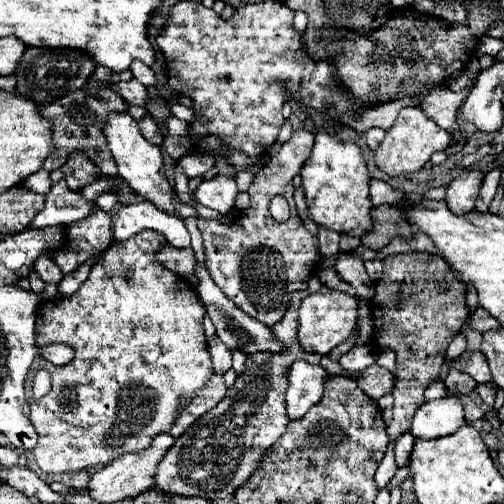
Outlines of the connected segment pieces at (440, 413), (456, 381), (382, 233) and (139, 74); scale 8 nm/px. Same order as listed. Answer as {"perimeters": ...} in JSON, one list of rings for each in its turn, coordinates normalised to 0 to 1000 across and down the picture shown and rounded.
{"perimeters":[[[[873,790],[841,798],[819,833],[813,857],[825,869],[873,869],[905,857],[913,845],[925,841],[921,806],[909,790]]],[[[901,730],[889,738],[881,762],[885,762],[889,774],[905,774],[905,778],[917,778],[917,782],[929,782],[937,770],[944,770],[940,754],[933,754],[933,746],[925,746],[925,738],[917,742],[917,738],[901,734]]],[[[758,405],[750,413],[738,413],[734,425],[742,437],[742,452],[714,472],[726,492],[754,496],[778,476],[778,468],[798,468],[798,472],[817,468],[817,452],[813,452],[813,444],[806,444],[790,409]]],[[[266,119],[266,123],[258,127],[258,139],[262,139],[266,155],[270,155],[278,167],[286,167],[286,171],[302,171],[302,167],[306,167],[306,143],[302,143],[302,135],[290,131],[290,127],[282,127],[282,119]]]]}

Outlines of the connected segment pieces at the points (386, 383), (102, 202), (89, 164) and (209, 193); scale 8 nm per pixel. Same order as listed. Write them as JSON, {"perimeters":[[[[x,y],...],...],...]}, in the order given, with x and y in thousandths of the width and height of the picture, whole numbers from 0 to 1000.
{"perimeters":[[[[742,722],[742,726],[726,730],[726,734],[718,734],[714,746],[706,746],[706,762],[726,786],[750,794],[754,786],[778,778],[782,742],[774,734],[766,734],[766,730],[758,730],[758,726]]],[[[210,381],[210,385],[202,385],[194,397],[190,397],[190,405],[202,413],[202,417],[210,417],[210,421],[218,421],[230,405],[234,405],[234,385],[222,385],[222,381]]],[[[147,298],[119,337],[127,341],[127,357],[143,377],[159,377],[163,369],[187,361],[194,349],[194,333],[163,298]]],[[[425,349],[417,357],[401,357],[389,373],[389,397],[437,425],[452,425],[464,413],[472,373],[464,349]]]]}

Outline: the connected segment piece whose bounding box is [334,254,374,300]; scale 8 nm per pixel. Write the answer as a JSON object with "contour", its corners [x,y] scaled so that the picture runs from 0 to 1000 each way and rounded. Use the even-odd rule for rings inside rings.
{"contour":[[[679,504],[663,528],[663,536],[671,540],[671,548],[690,560],[694,567],[706,571],[710,591],[734,595],[742,587],[742,560],[730,552],[722,520],[706,508],[687,508]]]}

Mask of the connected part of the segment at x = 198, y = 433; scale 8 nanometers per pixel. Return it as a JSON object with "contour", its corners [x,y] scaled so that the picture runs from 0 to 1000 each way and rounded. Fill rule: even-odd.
{"contour":[[[591,591],[575,599],[563,631],[552,643],[544,643],[544,651],[540,651],[548,675],[556,675],[567,687],[567,694],[496,702],[496,722],[504,722],[504,730],[496,730],[496,738],[484,738],[480,746],[472,746],[468,762],[460,770],[452,770],[452,786],[444,786],[433,798],[433,806],[425,806],[409,825],[393,829],[349,873],[349,881],[329,897],[329,905],[313,921],[306,952],[317,972],[325,972],[333,980],[349,980],[349,984],[448,988],[448,984],[460,984],[464,972],[500,940],[500,933],[512,925],[520,897],[528,889],[536,889],[567,853],[571,825],[567,825],[567,806],[563,806],[563,782],[571,770],[575,722],[583,722],[583,714],[595,714],[595,710],[615,718],[615,702],[599,698],[599,690],[591,690],[591,647],[587,643],[591,643]]]}

